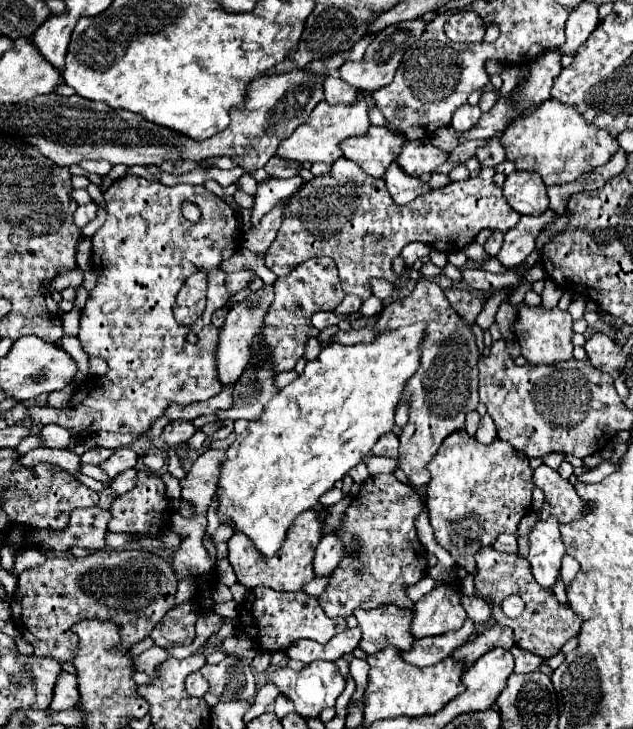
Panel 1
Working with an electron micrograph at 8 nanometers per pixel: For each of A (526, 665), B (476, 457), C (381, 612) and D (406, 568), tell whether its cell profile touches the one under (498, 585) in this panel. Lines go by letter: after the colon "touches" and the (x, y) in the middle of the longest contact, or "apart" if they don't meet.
A: touches (530, 652)
B: touches (475, 556)
C: apart
D: apart

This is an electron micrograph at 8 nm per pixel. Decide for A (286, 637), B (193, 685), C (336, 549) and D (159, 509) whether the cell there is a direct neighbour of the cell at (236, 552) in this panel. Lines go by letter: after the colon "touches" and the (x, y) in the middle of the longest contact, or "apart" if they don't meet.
A: touches (274, 589)
B: apart
C: touches (313, 557)
D: apart

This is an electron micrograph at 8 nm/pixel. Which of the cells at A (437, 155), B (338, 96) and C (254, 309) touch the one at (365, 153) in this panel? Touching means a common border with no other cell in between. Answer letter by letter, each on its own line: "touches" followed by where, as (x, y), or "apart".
A: touches (400, 151)
B: apart
C: apart

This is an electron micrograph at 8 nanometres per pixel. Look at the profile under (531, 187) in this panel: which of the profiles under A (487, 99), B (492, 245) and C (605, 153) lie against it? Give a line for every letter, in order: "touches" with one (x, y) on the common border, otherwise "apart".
A: apart
B: apart
C: touches (537, 175)

